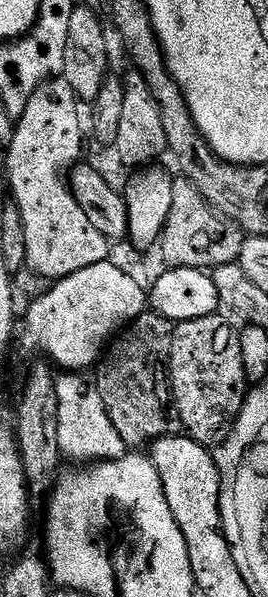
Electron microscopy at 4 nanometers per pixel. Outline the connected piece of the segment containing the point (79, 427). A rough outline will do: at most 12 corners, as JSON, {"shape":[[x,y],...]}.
{"shape":[[57,379],[62,456],[92,465],[125,455],[96,386]]}

